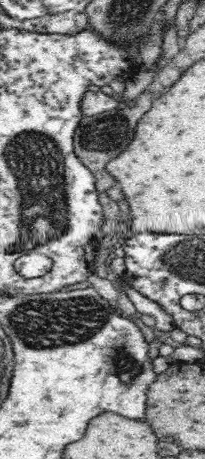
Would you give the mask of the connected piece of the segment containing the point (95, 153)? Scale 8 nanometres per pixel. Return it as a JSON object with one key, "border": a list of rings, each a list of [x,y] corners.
{"border":[[[149,91],[142,92],[137,97],[136,107],[124,110],[111,109],[110,111],[102,112],[101,114],[94,114],[94,116],[82,116],[76,132],[73,136],[73,152],[78,157],[80,163],[86,167],[90,173],[94,176],[95,185],[94,188],[97,192],[108,190],[114,182],[112,178],[106,174],[104,170],[106,162],[112,160],[114,156],[118,156],[126,146],[128,146],[128,140],[132,140],[134,136],[134,126],[136,122],[140,120],[140,116],[146,110],[150,109],[152,105],[152,97]]]}

